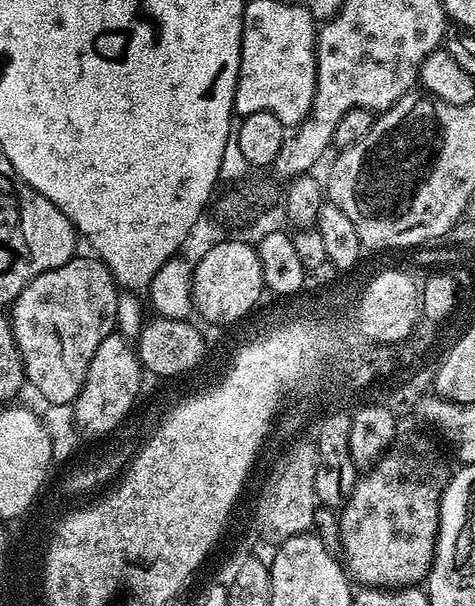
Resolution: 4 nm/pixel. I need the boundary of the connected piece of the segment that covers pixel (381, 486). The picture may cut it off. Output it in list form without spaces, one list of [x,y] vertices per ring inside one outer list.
[[[429,436],[397,439],[382,459],[357,479],[350,498],[339,509],[342,560],[349,577],[357,585],[369,588],[406,588],[419,585],[427,577],[436,549],[440,499],[450,479],[450,468],[444,465],[436,449],[437,441]]]

